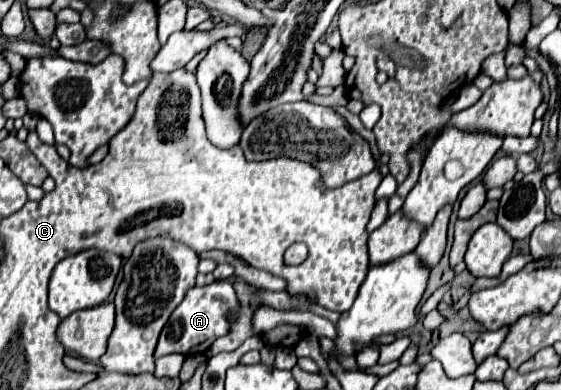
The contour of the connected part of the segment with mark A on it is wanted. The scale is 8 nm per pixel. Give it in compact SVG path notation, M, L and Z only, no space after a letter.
M215 280L213 284L207 284L203 288L193 286L189 294L185 294L185 302L181 302L173 310L169 322L165 324L157 342L155 358L165 354L183 354L183 356L205 354L219 336L225 336L229 332L231 318L227 318L227 314L229 310L237 310L237 308L239 308L239 302L231 282Z

